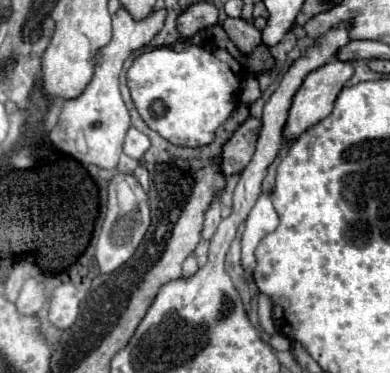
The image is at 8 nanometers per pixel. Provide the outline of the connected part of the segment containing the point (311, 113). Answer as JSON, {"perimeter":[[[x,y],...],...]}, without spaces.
{"perimeter":[[[338,58],[320,66],[314,72],[310,72],[306,76],[304,84],[300,86],[300,90],[294,96],[292,110],[290,110],[290,116],[288,116],[288,126],[284,128],[284,136],[286,138],[298,138],[304,130],[308,130],[316,122],[324,120],[332,112],[340,90],[346,86],[346,82],[352,78],[352,74],[354,74],[354,60],[338,60]]]}

